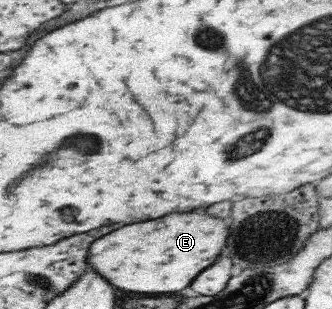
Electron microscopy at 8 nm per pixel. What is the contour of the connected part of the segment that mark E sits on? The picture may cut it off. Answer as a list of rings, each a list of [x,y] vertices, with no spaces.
[[[187,211],[165,219],[125,225],[93,243],[89,263],[113,285],[137,293],[185,293],[199,273],[211,267],[227,247],[229,223],[209,213]]]

